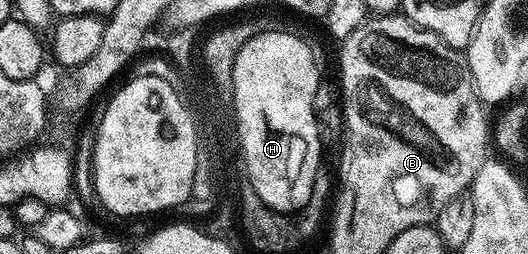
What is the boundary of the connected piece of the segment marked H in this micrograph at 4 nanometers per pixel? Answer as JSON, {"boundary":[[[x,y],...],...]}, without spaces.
{"boundary":[[[261,29],[256,36],[250,37],[244,47],[237,55],[233,63],[233,99],[232,106],[236,115],[235,125],[241,127],[243,134],[238,138],[240,151],[244,154],[244,167],[247,178],[252,180],[253,187],[258,193],[258,197],[265,202],[273,211],[281,213],[297,213],[310,201],[310,193],[314,189],[314,177],[322,170],[320,163],[320,127],[316,124],[316,90],[320,87],[320,71],[316,68],[316,55],[312,52],[312,47],[300,35],[295,35],[292,31],[268,31]]]}

